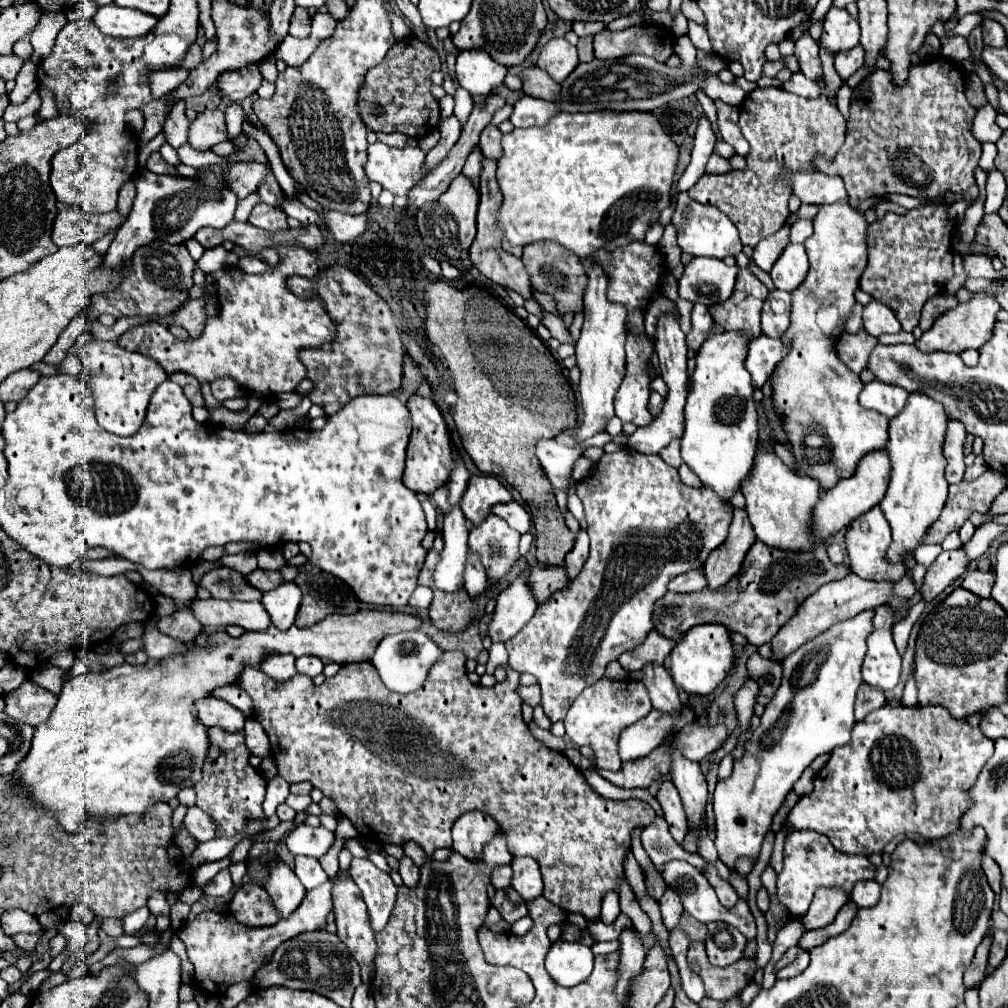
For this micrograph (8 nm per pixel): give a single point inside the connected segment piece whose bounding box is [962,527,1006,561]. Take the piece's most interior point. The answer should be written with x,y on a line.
978,545

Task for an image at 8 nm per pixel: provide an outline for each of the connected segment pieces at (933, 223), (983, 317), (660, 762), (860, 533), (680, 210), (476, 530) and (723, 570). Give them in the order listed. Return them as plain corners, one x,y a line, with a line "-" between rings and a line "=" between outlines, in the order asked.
938,205
938,207
918,207
912,209
908,215
895,214
888,212
884,219
876,220
872,223
876,227
868,229
868,267
862,273
860,279
860,289
870,293
876,301
888,305
896,319
902,323
904,331
912,331
914,327
918,327
918,319
920,319
920,311
922,305
944,291
946,283
954,277
954,265
952,265
952,231
954,231
954,223
948,219
946,215
946,205
=
974,293
968,303
958,303
952,311
946,311
938,321
932,325
930,331
926,331
916,343
922,351
948,351
948,353
962,353
966,349
980,349
994,333
996,315
1000,311
1000,303
996,301
996,295
990,293
=
656,747
642,761
630,761
630,765
622,763
620,771
616,773
600,771
600,775
624,789
634,789
634,787
646,789
656,777
666,777
668,775
666,769
670,769
670,765
666,765
666,757
662,757
662,749
=
880,507
870,509
868,513
864,513
862,517
858,517
850,529
846,531
846,551
848,551
848,561
852,571
862,577
862,579
872,579
872,581
890,581
896,583
900,581
908,569
902,563
892,563
886,559
886,553
890,549
892,543
892,535
890,535
890,525
884,519
=
688,193
678,195
672,225
678,231
678,245
684,253
724,259
726,255
738,255
742,251
742,243
740,243
740,235
738,235
736,225
720,209
716,209
712,205
702,205
698,201
690,199
=
490,515
486,521
482,521
482,525
470,529
468,545
480,555
488,579
498,583
520,561
518,541
520,533
516,529
512,529
500,517
=
734,509
732,525
730,525
730,535
726,543
722,543
710,557
706,559
704,565
704,575
708,579
708,589
716,591
722,585
726,585
740,569
744,563
744,557
754,543
756,535
752,531
752,525
748,521
748,515
742,509

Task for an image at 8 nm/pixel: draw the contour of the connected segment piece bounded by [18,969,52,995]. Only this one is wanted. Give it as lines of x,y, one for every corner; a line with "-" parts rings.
42,969
42,971
38,971
38,973
30,975
30,977
22,983
22,987
18,989
18,993
22,993
22,995
32,995
32,993
34,993
34,989
38,989
38,985
40,985
46,977
50,977
50,973
52,973
52,971

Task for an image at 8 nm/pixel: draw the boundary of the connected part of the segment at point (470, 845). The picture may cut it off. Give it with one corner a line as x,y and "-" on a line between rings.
468,811
460,815
452,827
454,851
464,857
478,857
482,847
496,833
498,823
484,811

